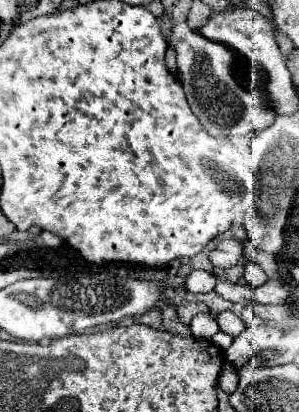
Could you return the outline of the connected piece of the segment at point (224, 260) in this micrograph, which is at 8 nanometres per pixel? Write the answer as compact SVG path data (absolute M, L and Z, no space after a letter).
M223 239L219 241L219 245L211 251L209 259L213 263L213 267L217 269L227 269L237 265L239 257L243 255L243 245L237 239Z

